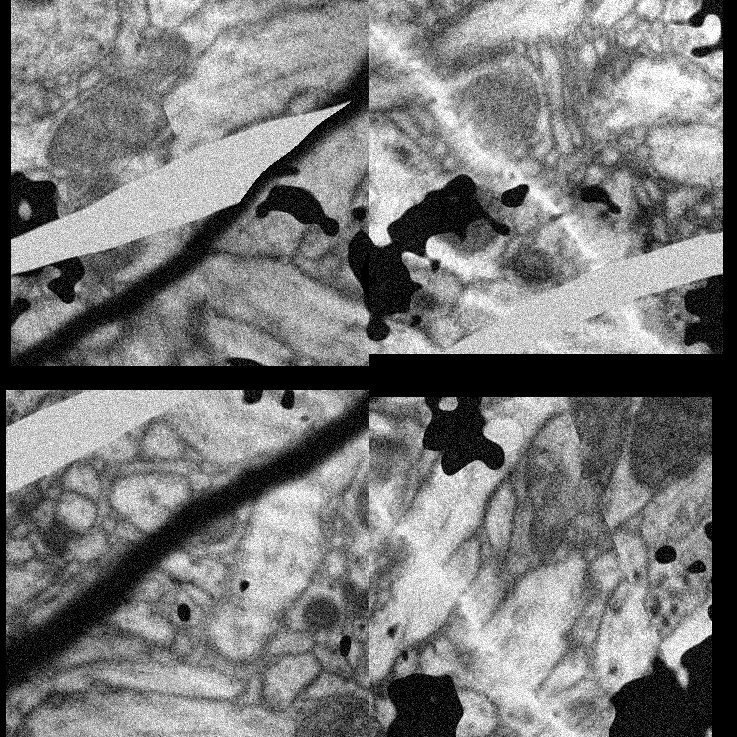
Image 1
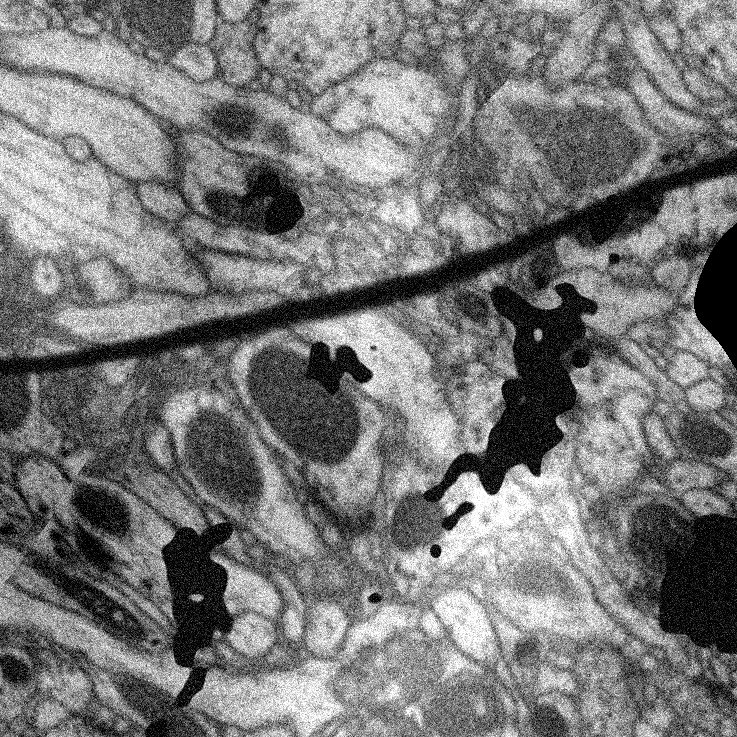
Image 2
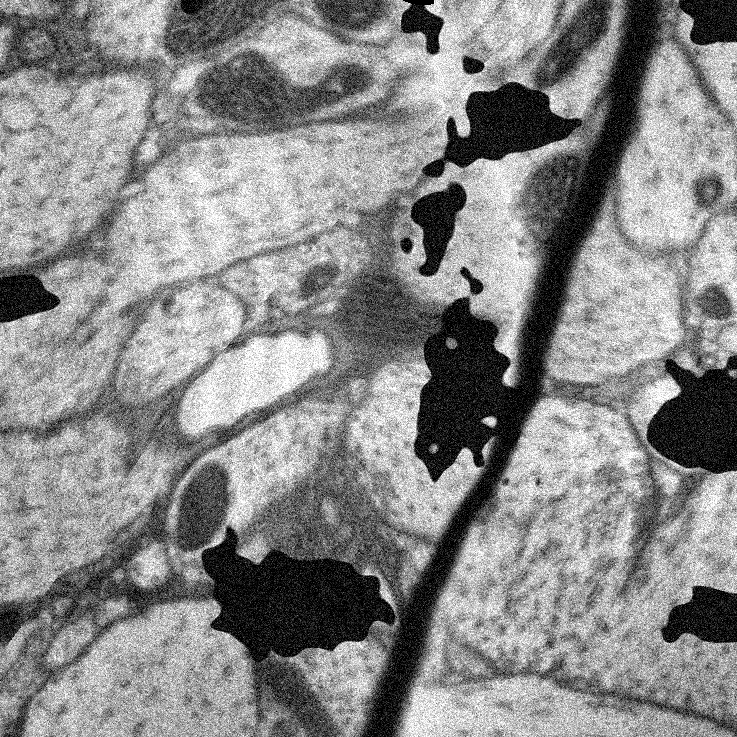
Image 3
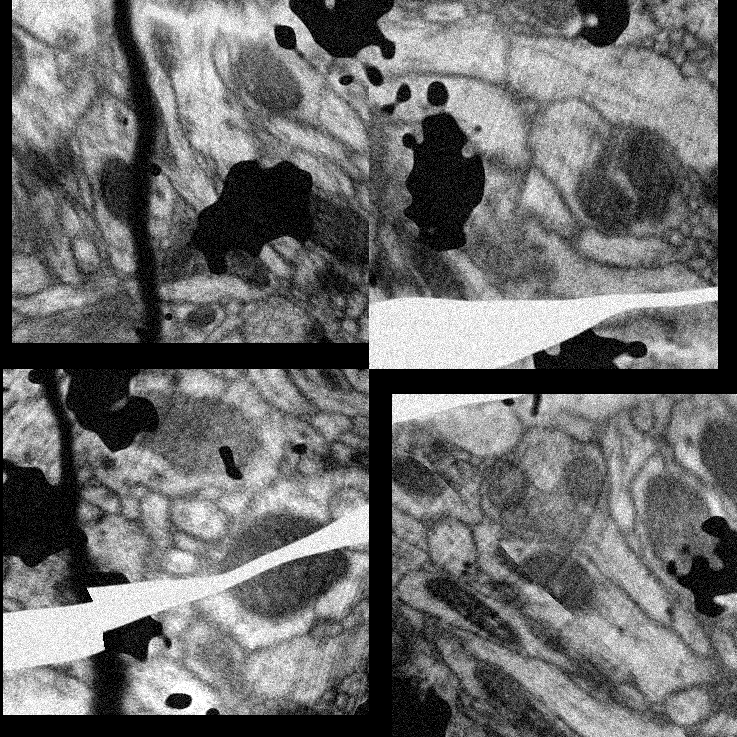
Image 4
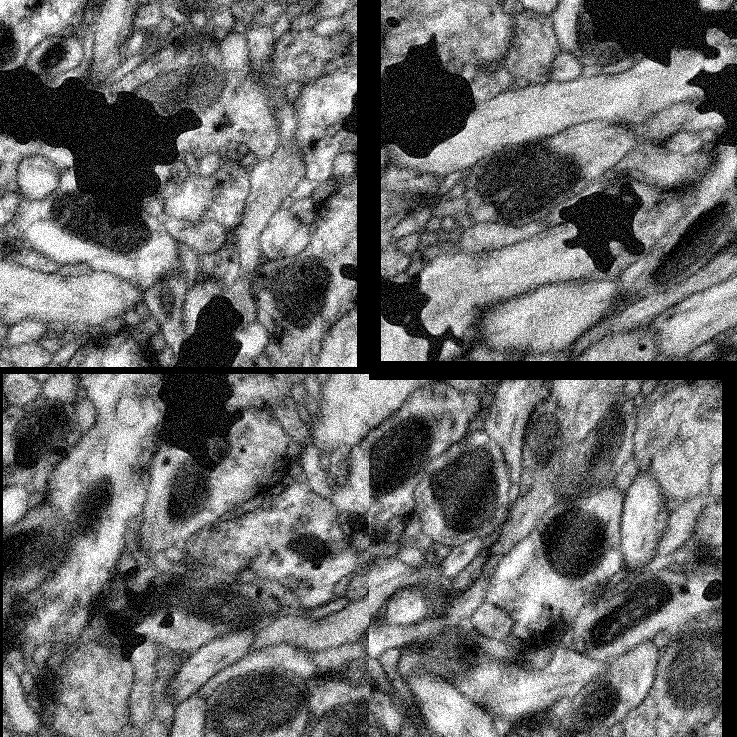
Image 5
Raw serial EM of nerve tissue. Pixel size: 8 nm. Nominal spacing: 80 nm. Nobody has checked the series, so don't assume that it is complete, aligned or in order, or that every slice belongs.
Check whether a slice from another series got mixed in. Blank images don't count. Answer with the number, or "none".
3

